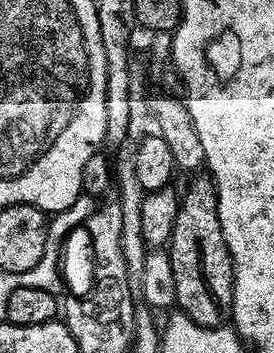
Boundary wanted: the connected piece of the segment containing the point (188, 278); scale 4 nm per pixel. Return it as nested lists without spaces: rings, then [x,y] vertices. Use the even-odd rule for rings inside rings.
[[[198,174],[193,178],[186,193],[181,193],[176,226],[172,226],[168,245],[172,278],[176,278],[176,304],[192,322],[217,328],[227,323],[232,312],[234,263],[220,226],[217,187],[209,175]]]

